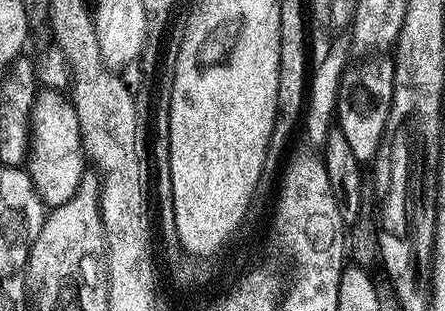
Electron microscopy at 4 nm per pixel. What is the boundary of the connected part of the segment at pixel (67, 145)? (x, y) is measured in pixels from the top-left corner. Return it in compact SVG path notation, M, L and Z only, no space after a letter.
M37 90L28 121L28 150L26 170L40 198L49 208L68 201L86 173L86 156L80 140L78 113L63 90Z

